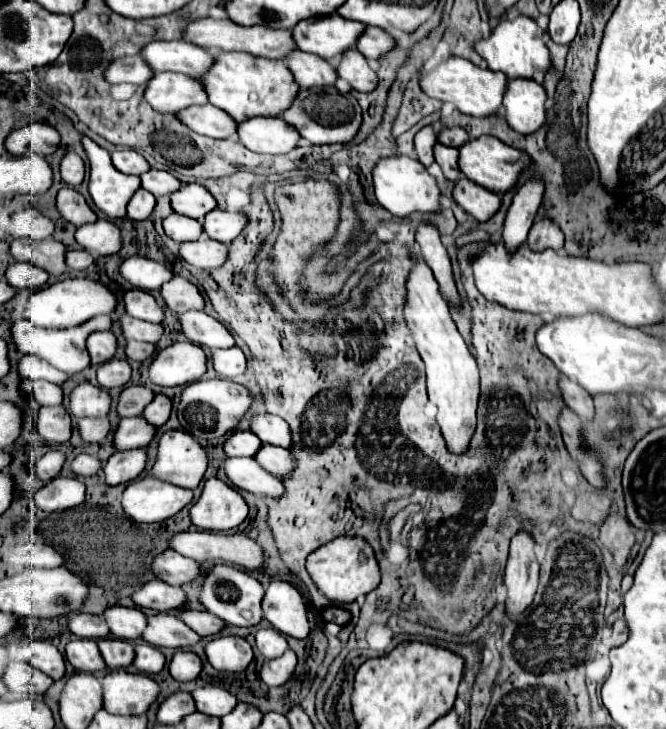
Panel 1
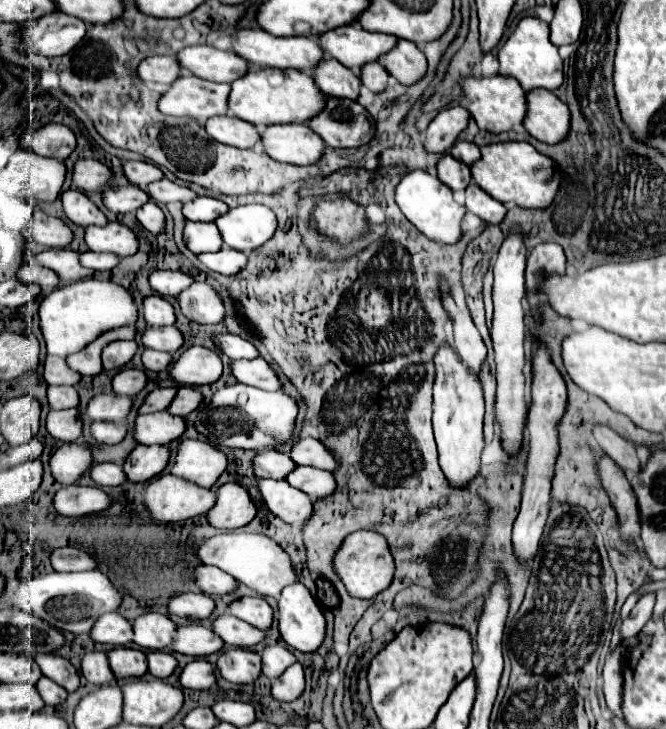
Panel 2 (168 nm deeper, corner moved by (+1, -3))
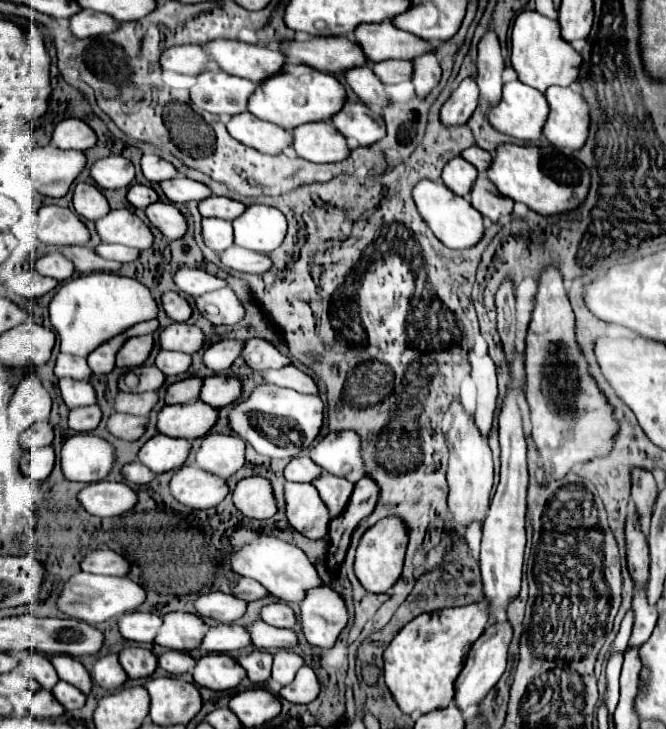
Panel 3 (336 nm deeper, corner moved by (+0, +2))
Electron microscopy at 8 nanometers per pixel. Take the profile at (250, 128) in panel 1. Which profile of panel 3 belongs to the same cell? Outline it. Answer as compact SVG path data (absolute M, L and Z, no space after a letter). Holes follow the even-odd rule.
M330 120L310 122L294 128L290 146L300 158L316 164L340 162L350 154L344 136L332 128Z

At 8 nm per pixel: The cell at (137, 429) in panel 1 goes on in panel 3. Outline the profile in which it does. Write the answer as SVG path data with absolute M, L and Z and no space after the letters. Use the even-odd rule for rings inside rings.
M196 400L194 404L174 404L164 406L158 412L156 428L160 434L172 436L172 438L202 438L208 434L208 430L216 422L216 408L210 408L208 404Z

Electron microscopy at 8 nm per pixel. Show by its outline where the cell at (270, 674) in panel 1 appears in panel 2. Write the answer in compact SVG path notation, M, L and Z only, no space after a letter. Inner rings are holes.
M301 663L291 665L283 677L279 677L279 681L273 681L271 687L271 695L279 701L295 701L305 689L305 673Z

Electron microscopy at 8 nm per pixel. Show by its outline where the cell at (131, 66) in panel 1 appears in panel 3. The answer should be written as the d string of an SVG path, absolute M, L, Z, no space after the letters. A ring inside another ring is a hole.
M198 44L194 46L172 46L162 52L160 66L162 70L172 70L186 76L198 76L208 62L208 54Z

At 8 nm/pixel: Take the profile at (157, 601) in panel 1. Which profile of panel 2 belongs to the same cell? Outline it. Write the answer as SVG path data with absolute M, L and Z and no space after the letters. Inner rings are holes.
M183 593L169 601L169 613L193 621L209 619L215 611L215 599L205 593Z

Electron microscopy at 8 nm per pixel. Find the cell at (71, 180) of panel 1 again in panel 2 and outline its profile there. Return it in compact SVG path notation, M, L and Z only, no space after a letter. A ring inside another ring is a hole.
M79 159L73 169L73 183L81 191L101 191L109 187L113 171L95 159Z

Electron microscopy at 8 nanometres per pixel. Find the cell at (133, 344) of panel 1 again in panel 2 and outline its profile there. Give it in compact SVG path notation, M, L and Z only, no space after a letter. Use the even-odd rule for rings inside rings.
M145 349L143 353L143 365L149 369L149 371L163 371L171 365L173 357L169 353L161 353L161 351L151 351L151 349Z

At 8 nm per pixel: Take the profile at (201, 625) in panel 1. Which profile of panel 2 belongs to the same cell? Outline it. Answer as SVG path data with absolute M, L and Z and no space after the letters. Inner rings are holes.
M221 615L213 623L213 631L219 633L219 637L225 641L227 647L253 647L259 645L265 639L265 631L239 621L233 615Z

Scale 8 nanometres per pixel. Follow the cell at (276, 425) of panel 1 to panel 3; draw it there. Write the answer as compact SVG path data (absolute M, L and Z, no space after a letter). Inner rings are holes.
M328 432L310 450L310 458L334 476L342 476L350 482L358 482L364 476L360 438L354 432Z

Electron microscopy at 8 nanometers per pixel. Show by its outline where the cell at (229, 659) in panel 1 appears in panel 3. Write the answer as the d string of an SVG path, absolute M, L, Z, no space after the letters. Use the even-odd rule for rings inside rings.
M252 650L236 658L236 662L246 670L246 676L250 682L266 682L270 678L270 666L272 666L272 654L264 650Z

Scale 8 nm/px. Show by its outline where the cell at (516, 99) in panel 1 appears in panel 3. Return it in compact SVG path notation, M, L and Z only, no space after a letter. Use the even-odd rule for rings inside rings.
M550 86L546 90L546 100L550 106L548 120L542 128L546 140L556 148L582 148L590 124L588 104L582 100L582 96L570 88Z

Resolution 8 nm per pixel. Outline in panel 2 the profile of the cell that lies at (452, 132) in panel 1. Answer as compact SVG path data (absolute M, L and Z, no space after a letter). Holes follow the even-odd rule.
M457 141L455 147L451 149L451 155L459 161L463 161L465 165L471 165L475 163L479 157L481 157L481 151L475 143L467 143L467 141Z

